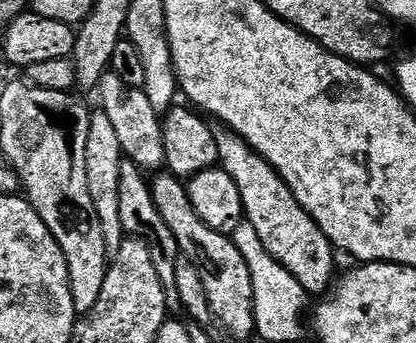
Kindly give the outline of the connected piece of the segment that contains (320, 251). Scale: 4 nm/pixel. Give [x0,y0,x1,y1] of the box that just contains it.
[216,130,334,295]

